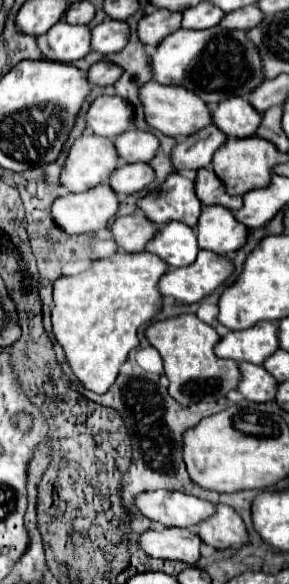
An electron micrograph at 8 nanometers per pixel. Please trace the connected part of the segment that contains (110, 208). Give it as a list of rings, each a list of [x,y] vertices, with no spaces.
[[[100,184],[80,194],[60,196],[52,204],[54,222],[68,234],[92,234],[108,228],[120,206],[108,184]]]

